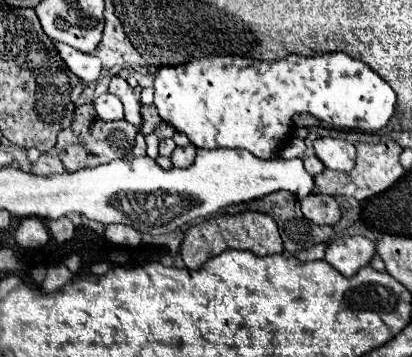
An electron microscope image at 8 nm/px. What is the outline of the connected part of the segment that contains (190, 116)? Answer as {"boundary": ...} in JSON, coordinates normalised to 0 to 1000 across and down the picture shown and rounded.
{"boundary":[[[825,143],[762,160],[699,154],[680,171],[612,171],[602,160],[539,154],[485,160],[427,188],[388,188],[374,221],[374,255],[374,294],[383,300],[393,339],[447,373],[466,406],[495,417],[602,417],[631,445],[660,445],[675,417],[699,406],[714,367],[714,322],[752,317],[816,361],[917,373],[951,328],[961,283],[951,244],[922,210]]]}

